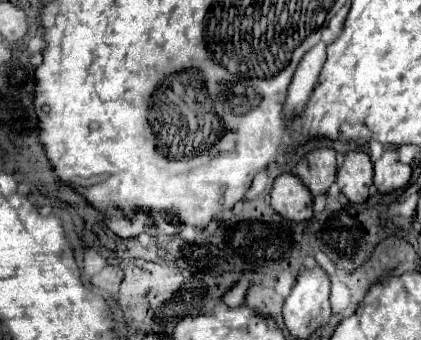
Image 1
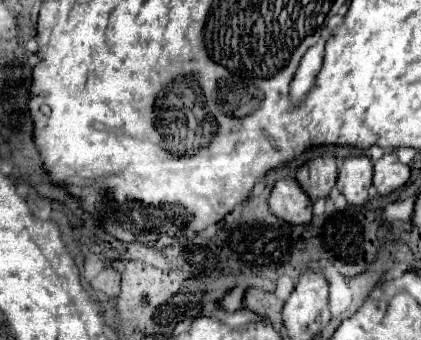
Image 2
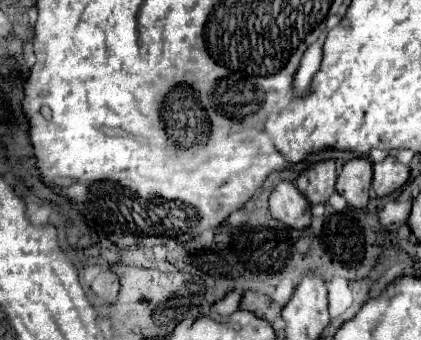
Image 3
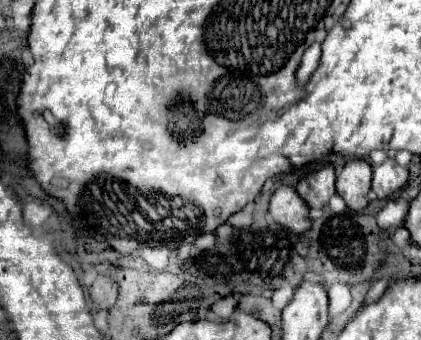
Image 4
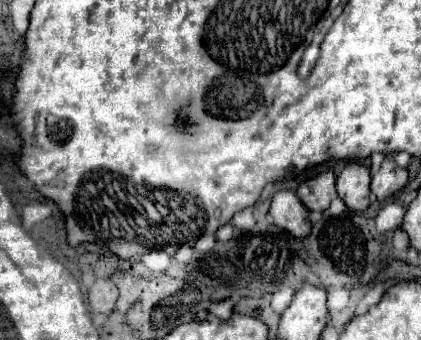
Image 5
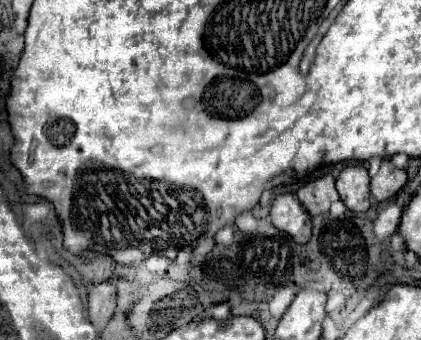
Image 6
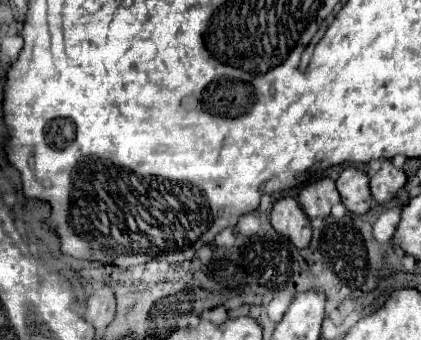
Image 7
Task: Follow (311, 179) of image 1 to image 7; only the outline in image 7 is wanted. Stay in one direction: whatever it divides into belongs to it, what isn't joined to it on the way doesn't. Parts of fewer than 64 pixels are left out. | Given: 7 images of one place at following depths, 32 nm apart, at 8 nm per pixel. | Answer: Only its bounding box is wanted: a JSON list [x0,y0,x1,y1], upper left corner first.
[298,176,340,218]

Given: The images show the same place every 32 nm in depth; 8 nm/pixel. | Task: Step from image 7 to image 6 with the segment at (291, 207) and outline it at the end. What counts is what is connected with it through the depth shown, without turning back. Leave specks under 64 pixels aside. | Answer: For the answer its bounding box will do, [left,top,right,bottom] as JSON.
[270,192,312,244]

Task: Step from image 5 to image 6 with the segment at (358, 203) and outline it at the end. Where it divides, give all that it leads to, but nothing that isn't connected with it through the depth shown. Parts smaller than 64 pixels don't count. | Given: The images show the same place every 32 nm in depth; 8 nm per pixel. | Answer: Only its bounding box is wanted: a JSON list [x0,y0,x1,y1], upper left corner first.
[336,166,370,212]

